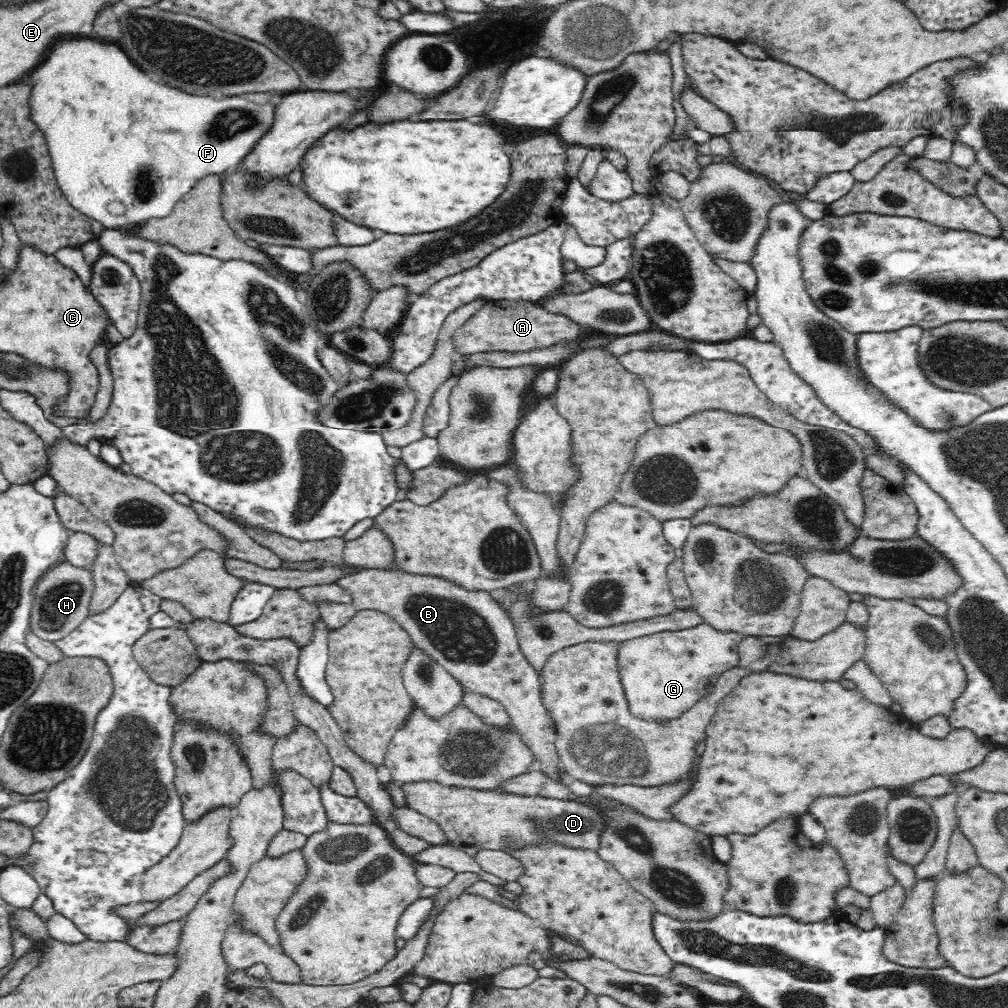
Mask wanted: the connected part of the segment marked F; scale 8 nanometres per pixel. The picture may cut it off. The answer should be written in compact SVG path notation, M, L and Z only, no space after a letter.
M76 37L56 41L47 52L44 62L34 68L29 74L31 93L29 96L29 107L31 121L40 129L44 135L52 158L55 179L61 191L67 197L76 210L79 210L86 217L93 218L105 228L114 229L127 224L143 224L150 219L159 219L168 216L179 202L180 198L190 192L192 187L201 178L208 175L220 175L231 167L239 168L242 159L252 150L252 147L268 132L272 126L274 116L274 104L266 102L264 106L258 106L250 100L244 100L242 95L228 96L228 98L210 98L210 96L192 96L178 88L168 88L164 84L158 84L150 74L136 65L126 51L116 42L108 42L100 38Z

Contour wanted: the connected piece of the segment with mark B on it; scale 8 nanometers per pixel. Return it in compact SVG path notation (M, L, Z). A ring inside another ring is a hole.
M362 569L342 575L336 582L352 595L351 605L358 611L377 610L391 616L410 635L413 646L423 650L448 671L464 690L487 696L499 702L509 714L524 744L540 762L541 771L552 780L566 783L560 777L561 761L555 747L553 722L541 699L541 675L526 660L519 648L517 634L509 614L488 591L473 591L440 576L416 575L400 569Z

